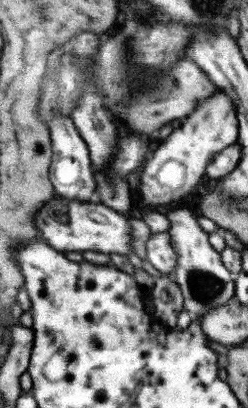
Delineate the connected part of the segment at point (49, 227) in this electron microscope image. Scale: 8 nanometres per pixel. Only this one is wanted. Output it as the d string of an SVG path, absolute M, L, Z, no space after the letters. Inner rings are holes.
M57 195L51 202L47 202L36 215L36 226L40 231L40 239L59 252L97 251L97 253L107 255L127 256L133 253L131 225L129 224L131 218L132 216L123 215L103 203L81 202Z

